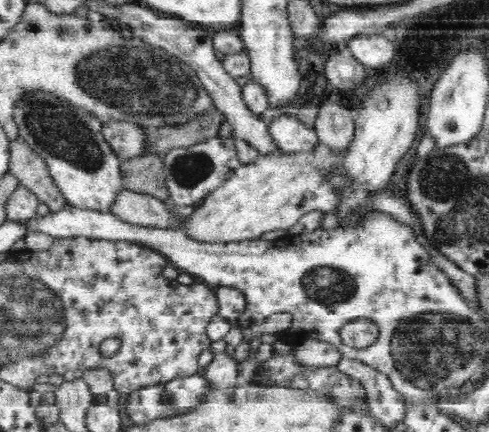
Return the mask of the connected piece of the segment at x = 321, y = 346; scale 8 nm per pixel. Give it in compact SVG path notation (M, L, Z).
M320 340L302 342L302 345L295 346L292 352L296 362L310 367L336 366L342 359L334 344Z

